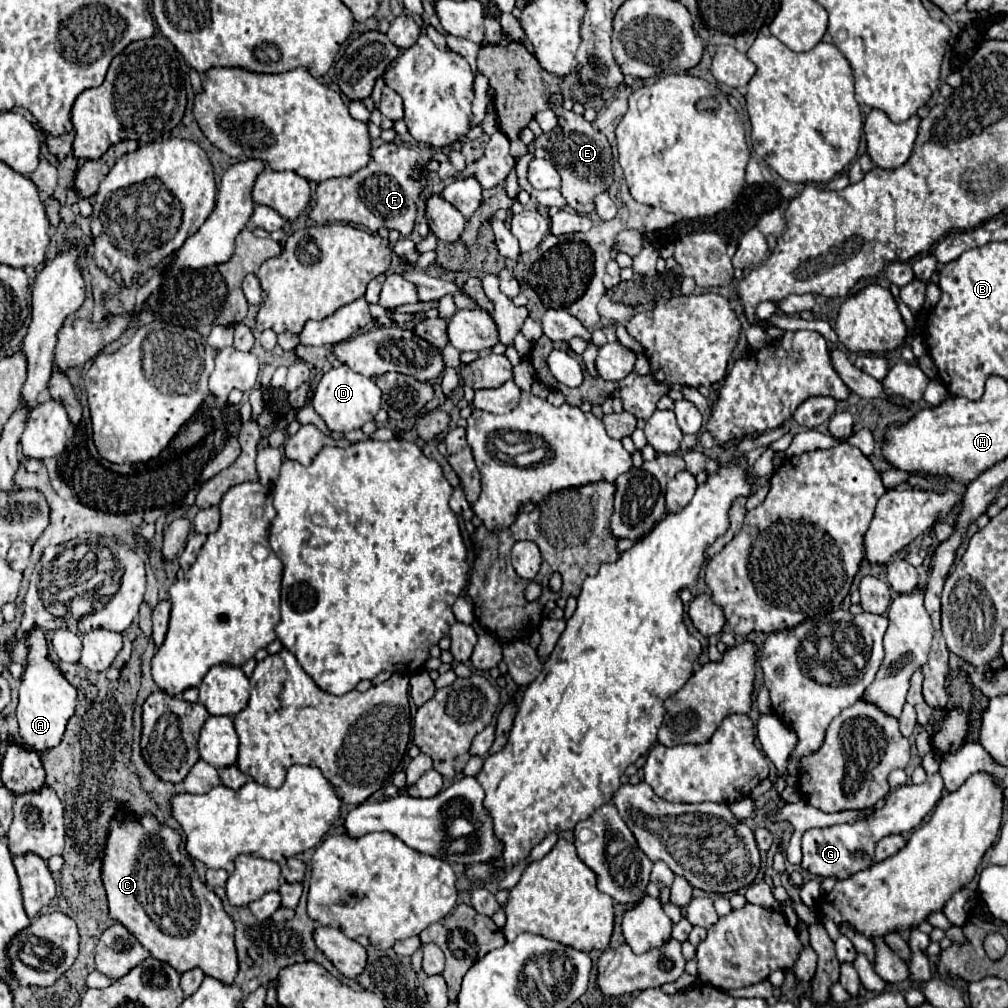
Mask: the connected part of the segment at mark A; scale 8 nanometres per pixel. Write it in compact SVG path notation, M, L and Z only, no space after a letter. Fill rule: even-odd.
M35 628L29 634L27 646L29 646L27 670L23 674L23 682L19 688L19 704L17 704L19 738L23 744L29 744L33 752L43 754L45 750L61 744L61 736L65 734L67 722L75 710L77 690L61 676L61 670L47 658L47 640L39 628Z

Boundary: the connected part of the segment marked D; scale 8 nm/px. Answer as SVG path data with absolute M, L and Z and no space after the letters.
M341 364L325 372L323 378L317 382L317 388L311 396L311 406L323 418L329 430L349 432L361 428L365 422L371 422L375 418L381 408L381 390L377 388L373 378L361 376L353 372L347 364Z

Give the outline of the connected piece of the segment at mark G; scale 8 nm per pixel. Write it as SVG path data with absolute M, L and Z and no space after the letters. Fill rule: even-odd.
M929 752L923 758L923 762L927 762L927 780L919 786L907 784L893 790L885 798L885 806L875 810L873 816L869 816L869 820L857 820L853 824L835 824L827 828L807 830L801 840L801 846L803 846L801 866L815 876L823 876L823 878L833 876L843 880L873 864L873 850L881 838L889 834L907 834L913 828L917 828L925 820L925 816L935 808L937 800L943 794L943 780L939 776L941 758L935 752Z

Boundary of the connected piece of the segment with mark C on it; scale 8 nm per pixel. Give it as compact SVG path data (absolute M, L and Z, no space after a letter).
M117 812L109 824L109 836L105 842L101 878L107 892L109 916L121 922L149 952L161 962L171 964L177 972L201 968L207 976L213 976L225 984L231 984L237 974L237 952L233 944L235 924L227 916L221 899L207 890L199 880L199 874L185 850L181 850L183 836L159 824L153 814L129 816L129 812Z

